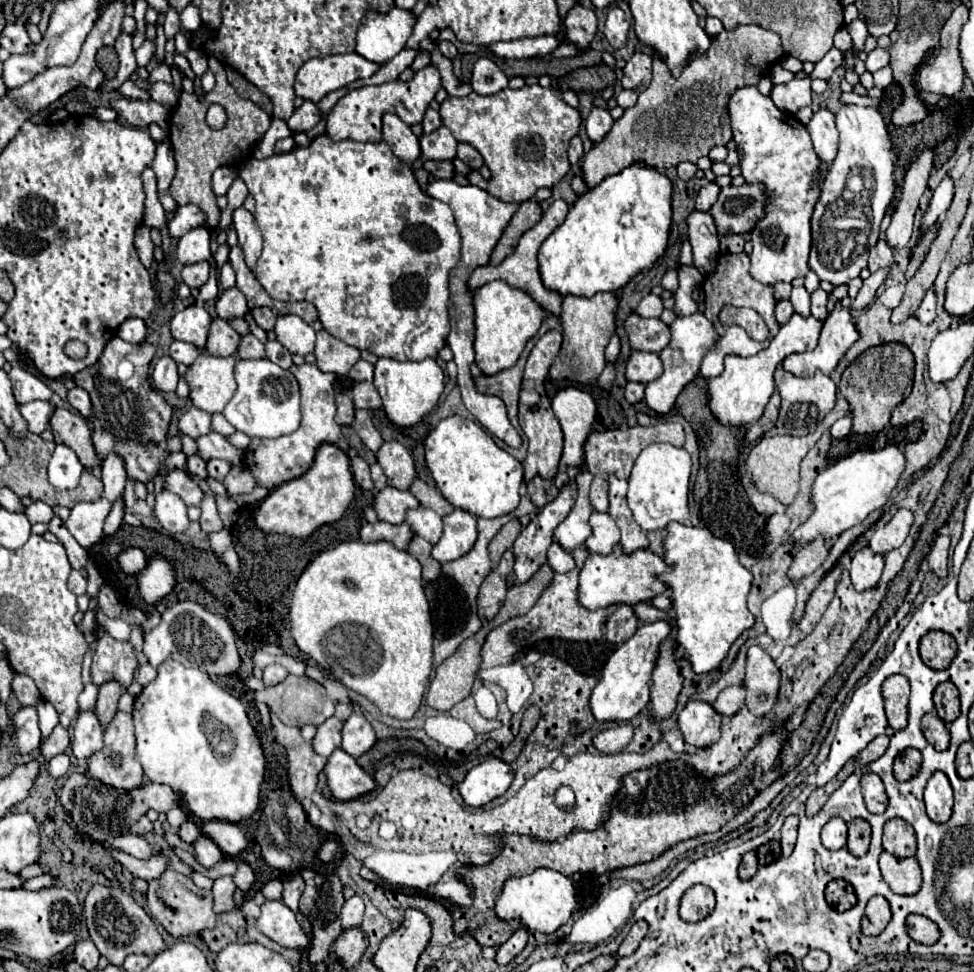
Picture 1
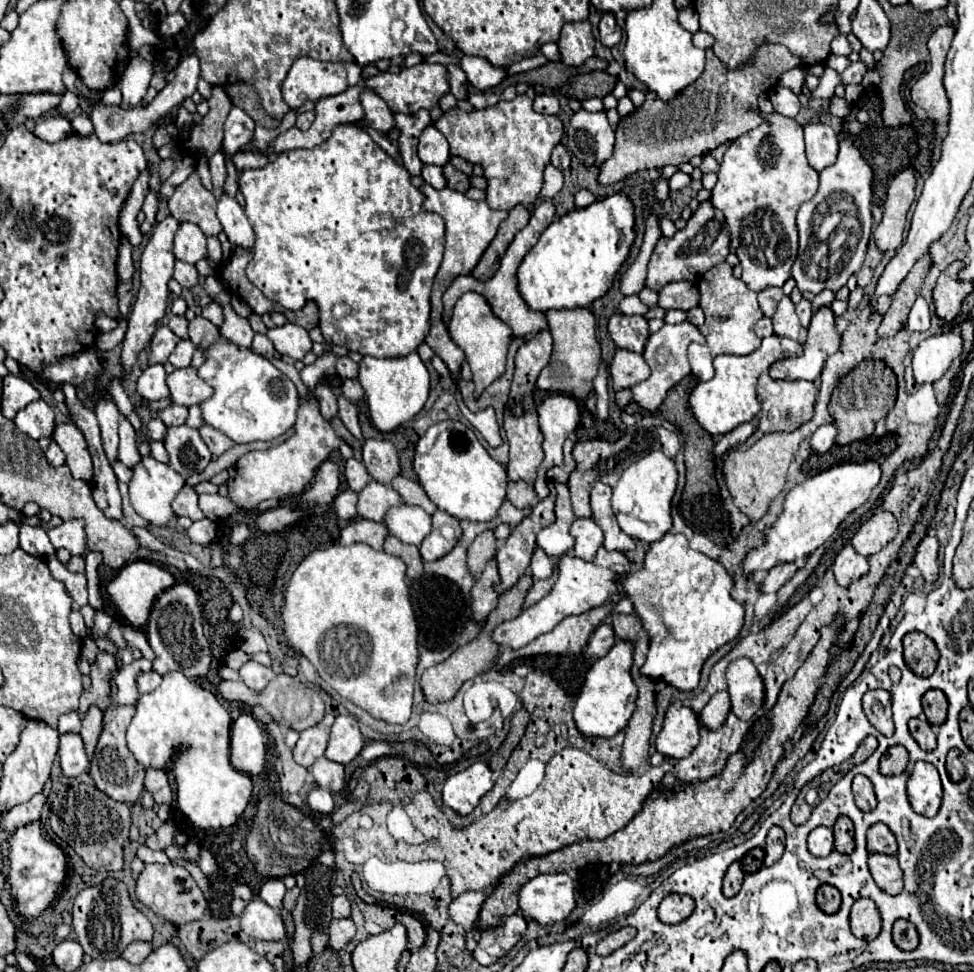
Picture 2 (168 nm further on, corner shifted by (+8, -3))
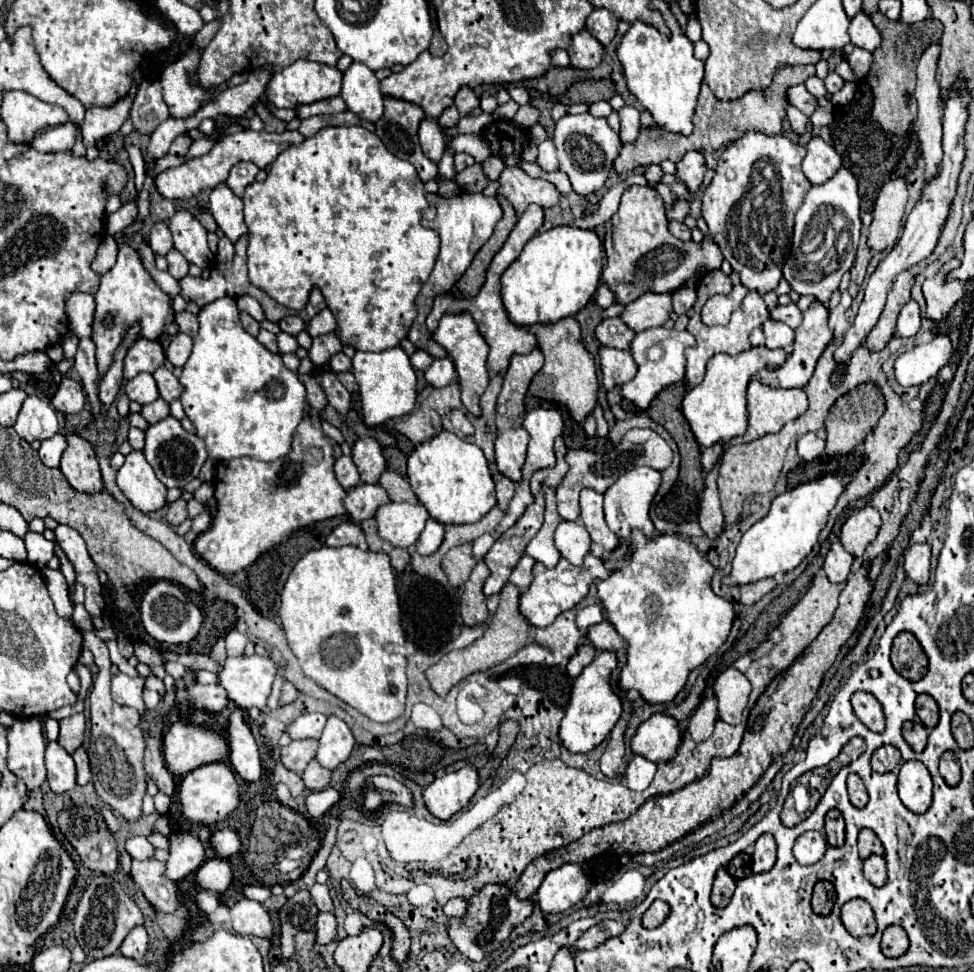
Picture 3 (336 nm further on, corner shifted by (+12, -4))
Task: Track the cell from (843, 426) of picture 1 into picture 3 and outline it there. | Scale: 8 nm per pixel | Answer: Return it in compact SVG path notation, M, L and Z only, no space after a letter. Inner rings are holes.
M806 432L798 442L796 442L796 448L798 448L798 456L800 460L804 462L812 462L814 458L818 458L824 450L824 438L822 434L816 434L816 432Z

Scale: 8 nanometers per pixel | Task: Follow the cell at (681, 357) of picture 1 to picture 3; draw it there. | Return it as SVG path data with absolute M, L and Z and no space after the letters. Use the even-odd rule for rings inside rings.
M658 326L658 328L648 328L644 332L638 332L630 344L630 354L638 366L638 372L636 376L626 382L620 392L624 398L628 398L630 402L634 402L638 408L646 410L648 404L652 402L652 398L666 386L670 384L676 384L684 378L684 350L688 346L696 346L696 340L690 332L678 332L676 328L668 330L664 326Z

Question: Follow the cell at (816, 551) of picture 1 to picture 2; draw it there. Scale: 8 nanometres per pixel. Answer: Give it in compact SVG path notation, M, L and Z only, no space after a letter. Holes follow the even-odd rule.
M782 563L780 567L772 567L772 571L768 571L768 575L762 581L762 591L764 593L780 591L780 587L786 581L790 581L796 571L798 571L798 565L796 563Z

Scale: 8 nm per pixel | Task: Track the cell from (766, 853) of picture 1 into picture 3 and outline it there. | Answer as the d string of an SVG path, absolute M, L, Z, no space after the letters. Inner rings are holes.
M738 854L738 856L732 858L732 862L728 864L726 870L728 870L728 874L730 874L734 880L742 880L742 878L746 878L746 876L752 874L750 866L752 866L752 858L750 858L748 854Z

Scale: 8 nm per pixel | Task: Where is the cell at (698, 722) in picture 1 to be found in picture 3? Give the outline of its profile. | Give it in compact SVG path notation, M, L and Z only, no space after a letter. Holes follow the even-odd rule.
M652 714L630 740L630 750L650 762L668 762L680 746L680 726L668 714Z

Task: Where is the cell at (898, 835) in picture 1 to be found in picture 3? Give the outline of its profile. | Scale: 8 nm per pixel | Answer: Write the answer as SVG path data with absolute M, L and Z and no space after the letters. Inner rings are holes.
M864 828L864 830L858 834L858 850L860 850L860 858L862 858L862 860L866 860L866 858L872 856L872 854L878 854L878 856L884 854L884 848L882 848L878 836L876 836L872 830L868 830L868 828Z

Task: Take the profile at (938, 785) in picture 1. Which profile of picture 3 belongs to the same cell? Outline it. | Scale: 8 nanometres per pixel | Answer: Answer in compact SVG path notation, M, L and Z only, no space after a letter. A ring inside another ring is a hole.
M908 760L900 766L898 794L900 794L902 804L916 814L924 814L930 808L932 778L930 778L928 768L920 760Z

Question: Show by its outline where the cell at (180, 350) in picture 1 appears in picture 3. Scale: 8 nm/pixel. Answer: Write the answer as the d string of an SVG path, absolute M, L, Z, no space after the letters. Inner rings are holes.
M176 334L168 346L168 360L174 364L174 366L184 366L186 360L190 358L190 352L192 352L192 338L188 334Z

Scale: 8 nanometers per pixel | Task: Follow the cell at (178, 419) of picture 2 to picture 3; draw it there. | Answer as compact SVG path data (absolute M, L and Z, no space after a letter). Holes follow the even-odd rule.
M154 400L154 402L150 402L150 404L146 404L146 406L142 406L142 410L140 410L140 416L148 422L148 424L156 424L158 420L162 420L162 418L166 418L170 414L170 406L164 402L164 400Z

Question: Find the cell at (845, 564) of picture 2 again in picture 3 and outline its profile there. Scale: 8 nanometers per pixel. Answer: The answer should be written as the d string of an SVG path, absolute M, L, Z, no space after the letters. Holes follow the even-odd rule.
M834 542L824 560L824 572L830 582L846 582L854 556L842 548L840 542Z

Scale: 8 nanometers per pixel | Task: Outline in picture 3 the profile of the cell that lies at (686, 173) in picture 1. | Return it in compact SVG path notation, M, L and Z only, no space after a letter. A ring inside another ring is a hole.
M600 284L598 290L594 292L594 298L592 298L592 300L594 300L594 304L596 304L598 308L604 310L604 308L608 308L608 306L614 304L614 294L612 294L604 284Z

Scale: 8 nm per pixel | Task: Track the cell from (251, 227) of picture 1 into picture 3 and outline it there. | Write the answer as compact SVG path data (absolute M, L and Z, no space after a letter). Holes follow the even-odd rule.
M218 184L210 194L210 212L216 220L216 224L222 228L222 232L236 242L242 234L248 232L244 224L244 204L242 200L226 186Z

